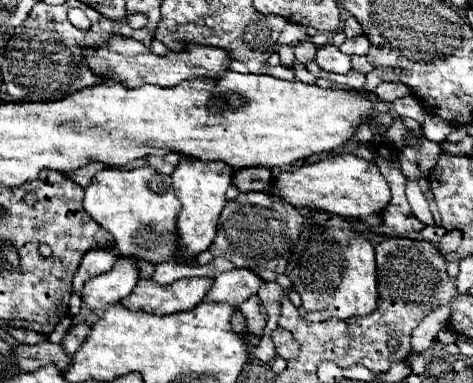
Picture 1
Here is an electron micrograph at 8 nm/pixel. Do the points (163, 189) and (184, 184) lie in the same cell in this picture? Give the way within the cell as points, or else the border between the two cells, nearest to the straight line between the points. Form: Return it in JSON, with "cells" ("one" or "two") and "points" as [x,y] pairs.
{"cells":"two","points":[[170,175],[175,194],[182,204],[179,216],[177,216],[177,230],[182,246],[182,256]]}

